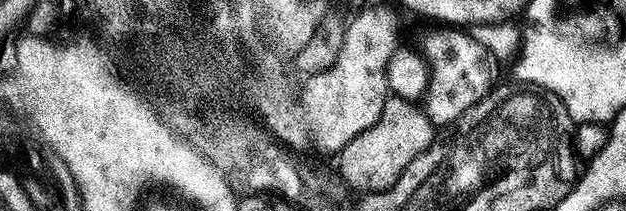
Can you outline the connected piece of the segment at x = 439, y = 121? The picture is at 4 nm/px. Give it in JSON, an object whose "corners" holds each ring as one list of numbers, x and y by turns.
{"corners":[[433,27,419,46,429,73,423,94,423,110,435,127,448,127,475,103,483,100,498,80,499,63,473,38,472,32,461,27]]}

